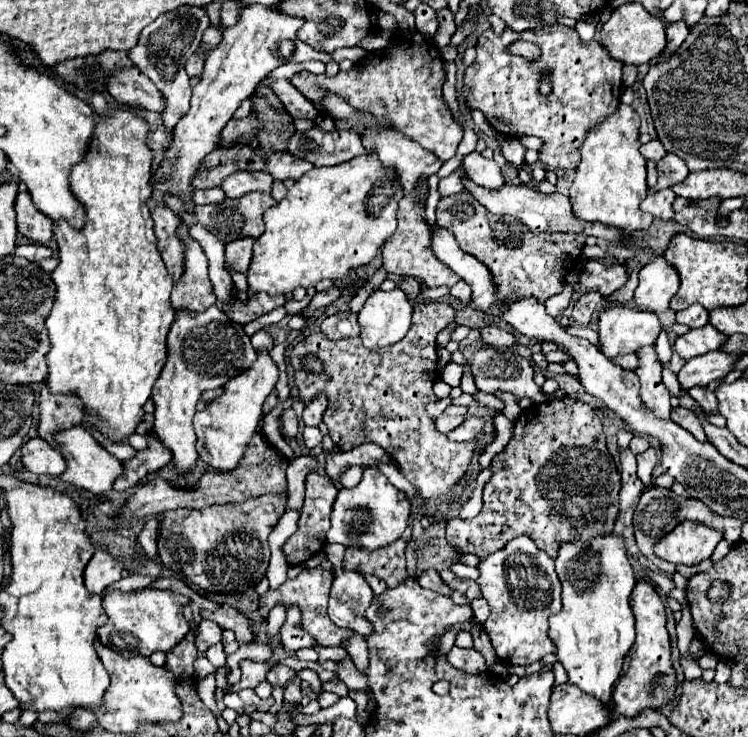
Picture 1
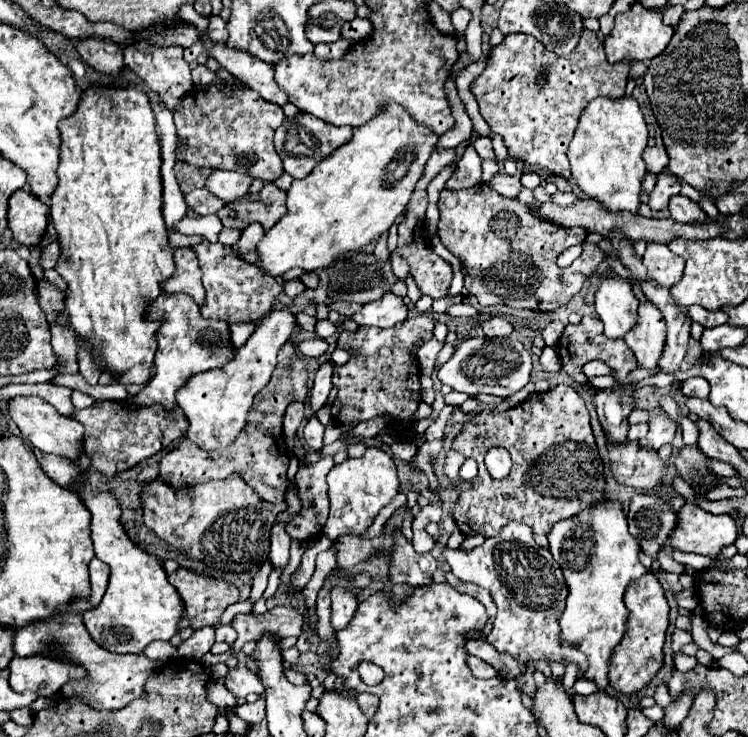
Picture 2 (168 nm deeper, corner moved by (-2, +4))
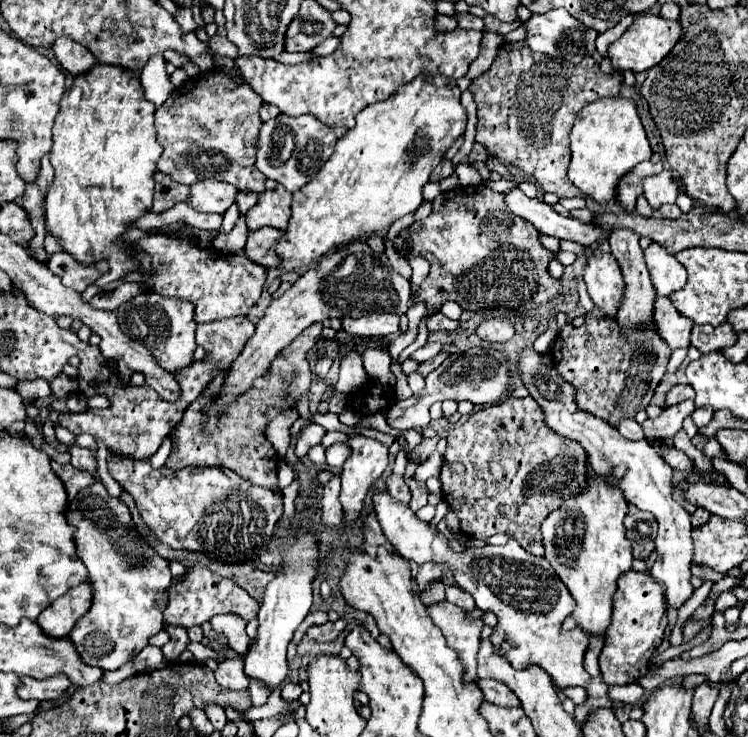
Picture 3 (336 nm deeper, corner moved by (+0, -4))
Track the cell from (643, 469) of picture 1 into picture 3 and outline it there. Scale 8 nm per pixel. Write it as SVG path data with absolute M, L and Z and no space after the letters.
M686 400L678 406L670 406L662 412L662 416L658 418L648 418L644 422L644 434L646 434L646 440L648 442L654 442L654 440L666 440L666 438L674 438L676 432L682 428L682 420L686 416L690 416L694 412L694 402L692 400Z

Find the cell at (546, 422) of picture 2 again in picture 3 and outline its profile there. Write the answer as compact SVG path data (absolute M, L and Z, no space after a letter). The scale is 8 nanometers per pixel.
M506 398L484 410L474 412L466 422L448 430L448 448L440 472L444 500L452 506L460 520L460 530L468 538L486 540L494 534L506 534L516 538L530 554L544 556L540 524L554 512L566 498L574 498L586 488L586 452L578 442L554 434L542 418L542 408L534 398Z

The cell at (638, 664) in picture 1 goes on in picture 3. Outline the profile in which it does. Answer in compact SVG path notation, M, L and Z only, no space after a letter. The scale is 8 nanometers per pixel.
M630 570L618 578L618 590L614 594L612 624L606 634L606 642L600 654L602 682L612 684L632 684L642 674L648 672L650 658L664 638L668 626L664 588L650 576L650 572Z

